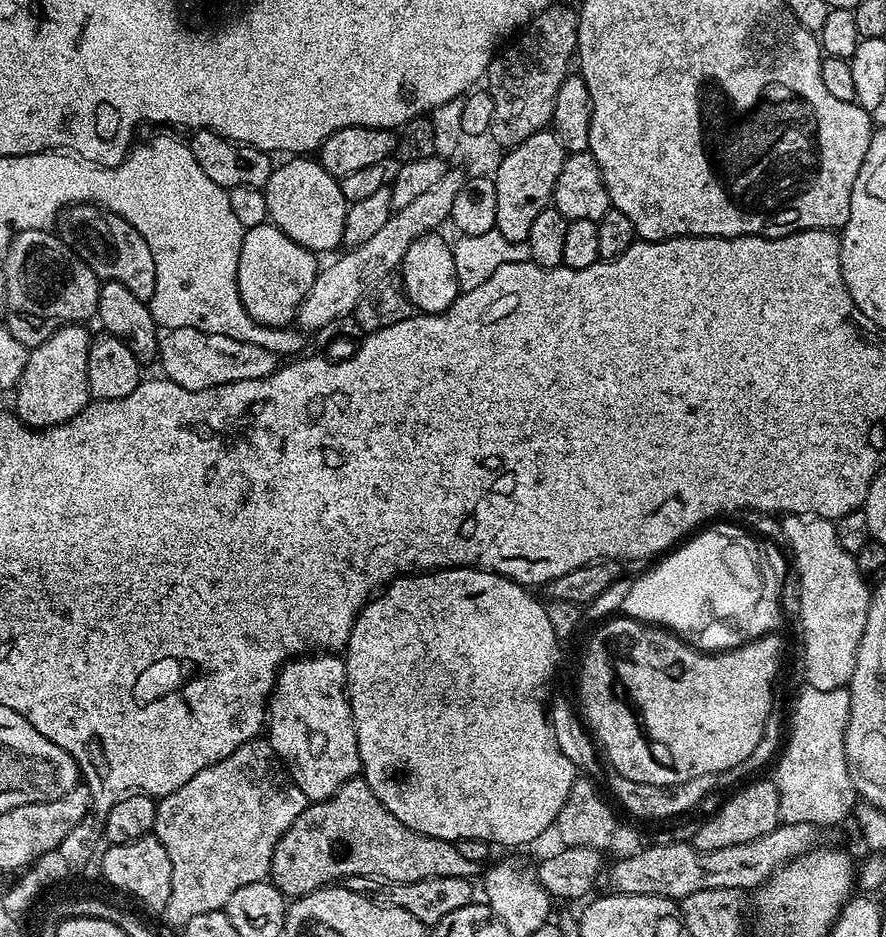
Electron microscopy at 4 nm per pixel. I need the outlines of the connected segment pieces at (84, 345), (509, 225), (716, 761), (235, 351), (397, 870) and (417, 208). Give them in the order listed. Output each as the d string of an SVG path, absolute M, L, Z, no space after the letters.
M67 324L58 329L46 342L28 353L28 361L22 370L22 378L15 393L14 411L20 421L33 430L53 428L56 424L64 424L73 420L80 411L89 404L88 346L90 332L79 324Z
M551 130L530 134L526 142L503 153L501 165L494 177L498 190L495 231L500 232L502 238L519 244L527 241L534 218L538 218L538 214L542 214L542 210L546 210L552 203L554 182L558 182L565 155L562 142L558 142L556 133Z
M631 618L619 619L602 625L597 632L592 632L587 637L586 642L600 644L600 648L604 648L604 656L608 656L608 668L612 668L612 696L616 696L616 700L620 700L620 704L624 704L624 708L628 708L628 712L632 712L632 720L636 720L636 728L640 728L640 740L644 740L644 748L648 748L648 756L652 756L652 764L660 764L660 768L664 768L664 772L668 772L668 776L672 776L672 780L681 784L690 782L688 776L698 778L702 774L725 772L746 762L746 758L750 758L750 754L754 754L758 742L764 737L764 728L768 725L769 718L774 715L772 687L776 684L776 675L780 672L780 655L784 652L784 644L779 640L779 635L759 636L757 640L740 642L723 650L701 650L667 628L646 624Z
M170 328L160 336L158 365L165 377L186 390L206 390L230 382L261 380L274 374L278 357L262 346L226 338L226 334L210 334L193 328Z
M363 778L347 780L334 795L309 803L274 846L270 883L285 897L299 898L349 876L418 882L426 878L476 878L482 865L465 858L455 843L407 828L370 790Z
M449 167L442 180L430 190L419 195L414 202L395 209L386 226L381 226L371 238L362 242L362 246L348 248L345 256L338 257L333 264L328 264L325 268L323 265L317 271L309 293L296 312L295 323L305 333L315 334L322 326L326 326L326 322L334 322L343 316L352 316L368 287L377 284L383 276L393 275L399 269L406 250L410 250L410 242L426 235L427 232L436 232L439 224L443 220L445 223L451 217L454 197L458 195L458 190L462 190L465 179L463 167Z

